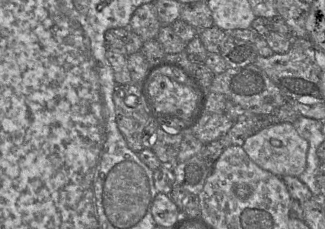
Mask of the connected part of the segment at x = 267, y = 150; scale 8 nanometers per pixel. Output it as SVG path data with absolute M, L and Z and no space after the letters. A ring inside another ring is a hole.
M292 123L265 127L249 136L242 147L260 168L281 178L299 177L307 166L309 143Z

